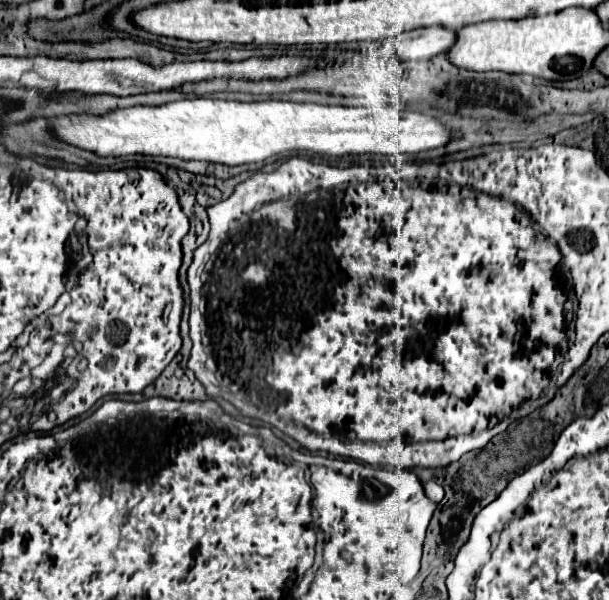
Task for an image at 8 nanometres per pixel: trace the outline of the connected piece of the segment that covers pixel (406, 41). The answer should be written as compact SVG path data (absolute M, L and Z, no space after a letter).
M445 27L413 29L399 35L395 53L401 61L421 61L445 53L455 41L455 31Z

